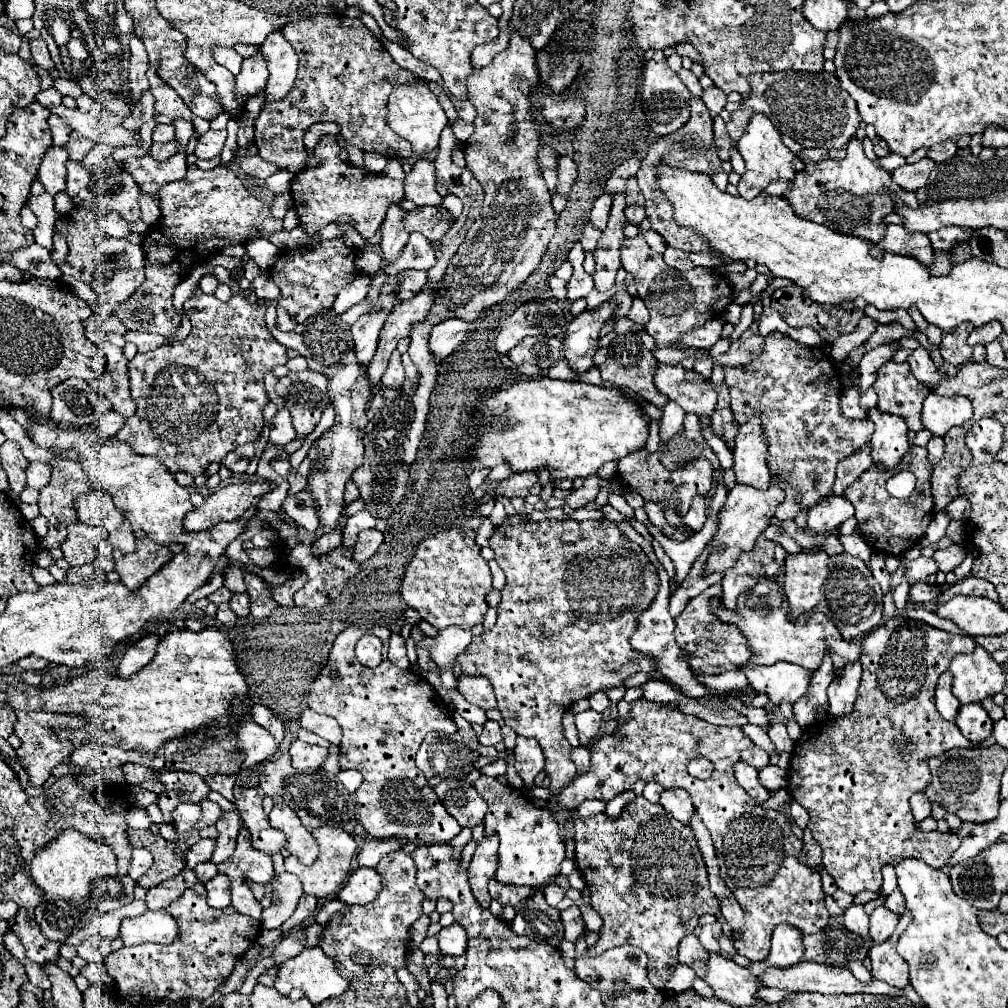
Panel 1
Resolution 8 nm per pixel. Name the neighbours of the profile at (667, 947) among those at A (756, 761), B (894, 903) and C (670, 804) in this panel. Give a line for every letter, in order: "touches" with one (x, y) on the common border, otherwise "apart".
A: apart
B: apart
C: touches (672, 815)

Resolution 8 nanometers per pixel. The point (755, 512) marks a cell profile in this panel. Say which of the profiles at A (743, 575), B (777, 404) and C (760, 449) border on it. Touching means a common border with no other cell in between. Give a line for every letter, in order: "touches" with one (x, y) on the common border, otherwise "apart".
A: touches (741, 552)
B: touches (783, 492)
C: touches (755, 486)

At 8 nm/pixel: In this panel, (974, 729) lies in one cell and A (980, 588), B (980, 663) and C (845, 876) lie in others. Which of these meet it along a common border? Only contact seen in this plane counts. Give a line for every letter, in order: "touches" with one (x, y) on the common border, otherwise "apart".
A: apart
B: touches (970, 703)
C: touches (963, 734)

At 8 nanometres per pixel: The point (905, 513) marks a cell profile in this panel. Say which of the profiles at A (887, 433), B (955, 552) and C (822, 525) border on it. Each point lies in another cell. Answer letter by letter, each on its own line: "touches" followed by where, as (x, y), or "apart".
A: touches (898, 463)
B: apart
C: touches (850, 504)

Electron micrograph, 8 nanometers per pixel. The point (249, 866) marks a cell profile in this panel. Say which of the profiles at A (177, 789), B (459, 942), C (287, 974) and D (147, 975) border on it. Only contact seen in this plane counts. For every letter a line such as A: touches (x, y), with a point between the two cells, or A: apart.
A: apart
B: apart
C: apart
D: touches (243, 914)

